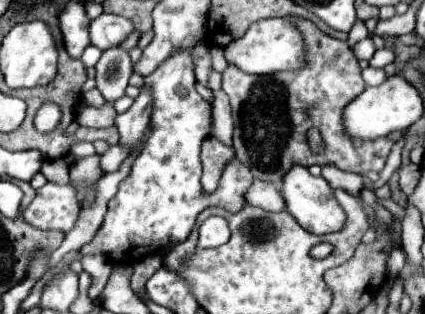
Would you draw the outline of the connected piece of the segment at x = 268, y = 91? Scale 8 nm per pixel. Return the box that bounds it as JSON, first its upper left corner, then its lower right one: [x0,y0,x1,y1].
[223,16,393,184]

